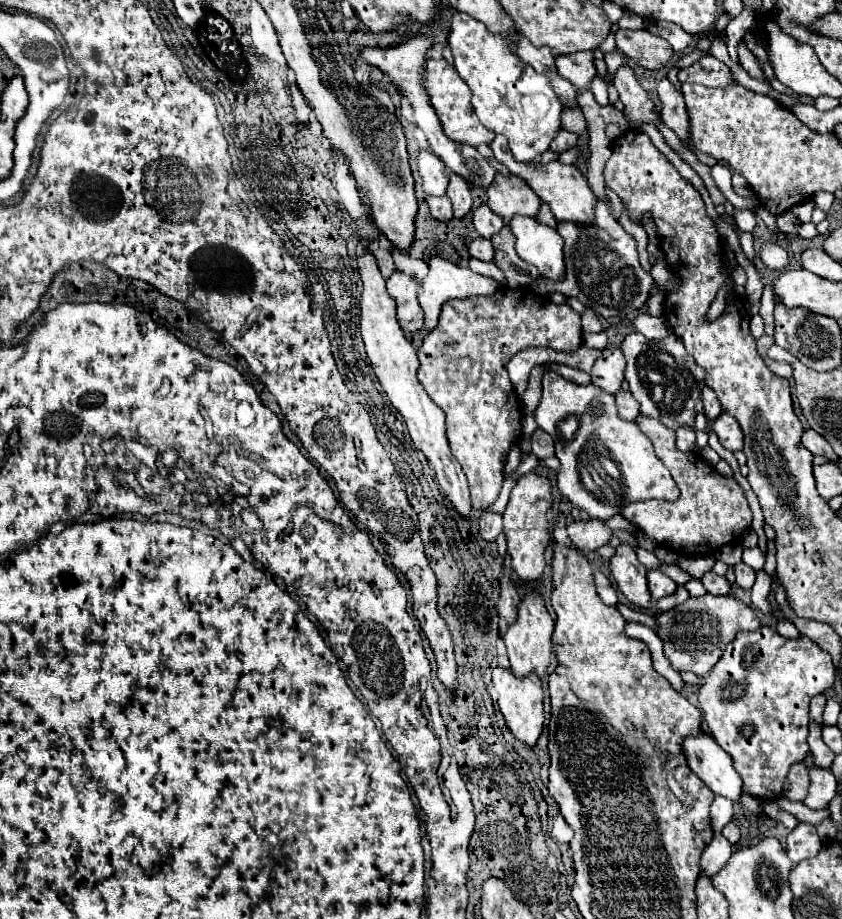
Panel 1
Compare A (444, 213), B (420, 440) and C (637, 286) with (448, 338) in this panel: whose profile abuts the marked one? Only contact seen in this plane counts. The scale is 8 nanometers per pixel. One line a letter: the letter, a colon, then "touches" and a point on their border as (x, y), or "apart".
A: apart
B: touches (445, 428)
C: touches (537, 293)

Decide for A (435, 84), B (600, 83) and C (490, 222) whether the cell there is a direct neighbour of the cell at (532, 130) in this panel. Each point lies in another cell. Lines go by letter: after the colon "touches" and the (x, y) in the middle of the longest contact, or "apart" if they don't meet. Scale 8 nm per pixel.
A: touches (470, 101)
B: apart
C: apart

